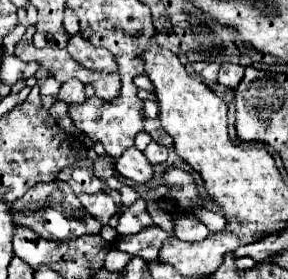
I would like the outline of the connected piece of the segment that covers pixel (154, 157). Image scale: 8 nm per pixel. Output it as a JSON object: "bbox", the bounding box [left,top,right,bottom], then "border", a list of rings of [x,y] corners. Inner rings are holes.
{"bbox":[143,141,167,163],"border":[[[151,141],[143,153],[151,163],[165,163],[167,161],[167,147],[163,147],[155,141]]]}

